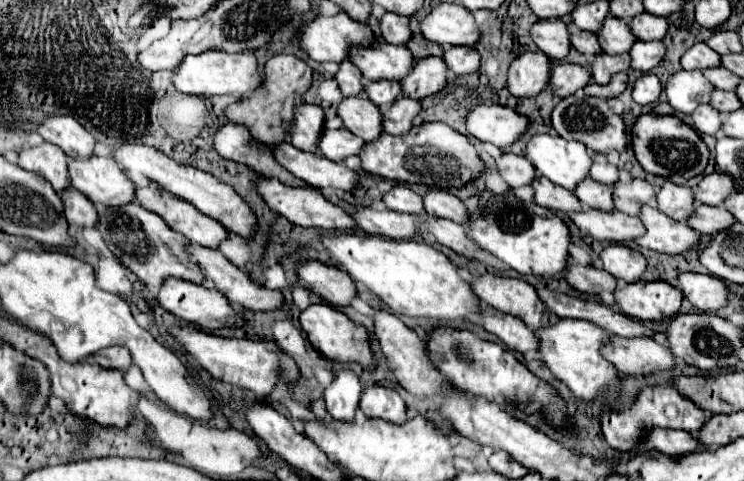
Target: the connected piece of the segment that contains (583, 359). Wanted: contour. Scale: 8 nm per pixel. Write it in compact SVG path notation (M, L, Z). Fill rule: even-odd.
M560 319L554 325L540 327L534 331L534 335L540 341L540 357L544 365L552 371L556 379L560 379L576 397L580 399L594 399L594 397L610 397L614 391L618 391L618 379L616 379L616 367L608 363L600 355L600 347L606 343L608 333L600 329L598 325L586 321L586 319Z

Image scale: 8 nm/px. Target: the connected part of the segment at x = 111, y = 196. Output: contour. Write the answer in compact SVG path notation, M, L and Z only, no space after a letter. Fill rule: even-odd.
M88 157L86 161L72 159L68 175L74 189L82 191L90 201L106 207L122 207L134 201L134 185L120 171L114 159Z

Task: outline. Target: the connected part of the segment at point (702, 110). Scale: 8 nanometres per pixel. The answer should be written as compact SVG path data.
M698 105L698 109L694 109L694 113L690 115L692 121L694 121L694 127L700 131L700 133L706 133L706 135L714 135L720 131L720 125L722 125L722 119L720 119L720 113L716 109L712 109L710 105Z

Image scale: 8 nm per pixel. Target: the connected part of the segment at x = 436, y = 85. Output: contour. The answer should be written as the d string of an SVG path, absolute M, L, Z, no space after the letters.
M426 57L414 63L414 69L400 81L404 97L424 99L446 85L446 65L442 57Z

